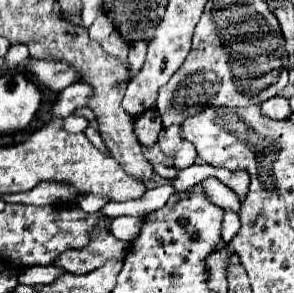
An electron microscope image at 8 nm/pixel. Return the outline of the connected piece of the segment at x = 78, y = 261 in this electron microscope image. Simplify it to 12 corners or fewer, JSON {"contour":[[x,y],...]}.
{"contour":[[97,227],[81,251],[65,251],[55,265],[73,275],[123,259],[129,243]]}

